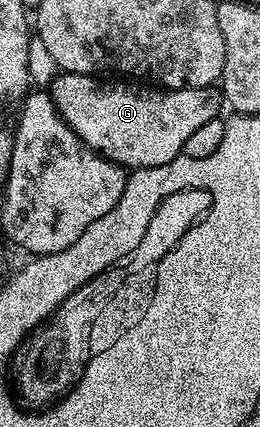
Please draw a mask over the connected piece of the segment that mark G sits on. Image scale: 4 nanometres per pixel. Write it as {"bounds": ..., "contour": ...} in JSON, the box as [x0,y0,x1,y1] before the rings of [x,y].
{"bounds":[49,72,221,170],"contour":[[[60,72],[49,86],[49,92],[53,103],[57,107],[57,111],[65,119],[65,123],[69,123],[69,127],[78,137],[80,137],[86,145],[95,153],[100,153],[103,157],[109,158],[113,163],[122,165],[128,170],[144,169],[145,167],[161,167],[161,163],[169,163],[175,157],[180,156],[183,152],[183,144],[185,139],[189,139],[189,135],[193,131],[197,131],[205,123],[216,120],[220,116],[219,105],[221,106],[221,93],[218,88],[210,89],[165,89],[162,87],[152,87],[147,83],[132,83],[127,79],[100,79],[98,76],[90,73],[64,73]]]}

